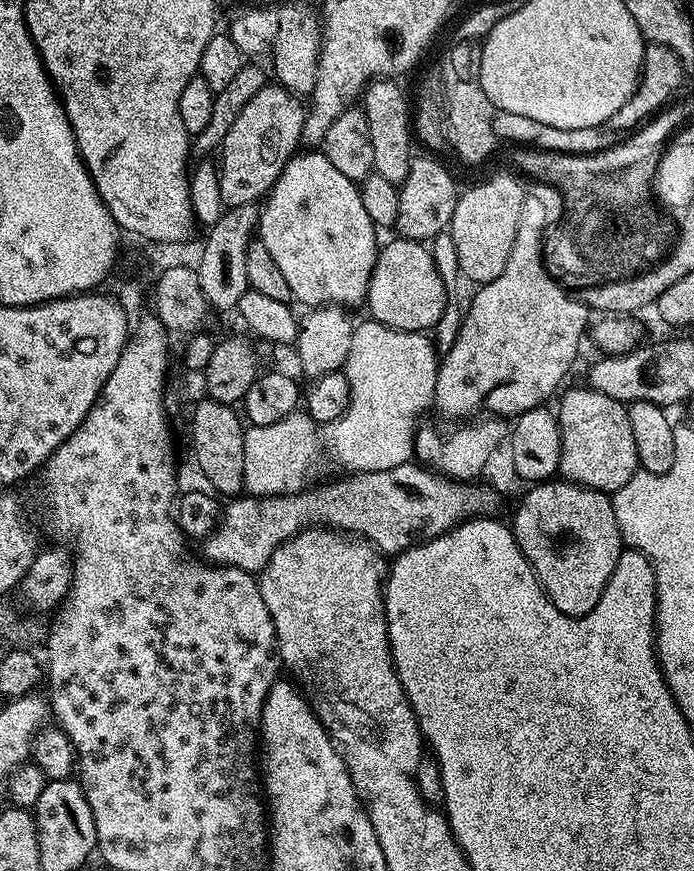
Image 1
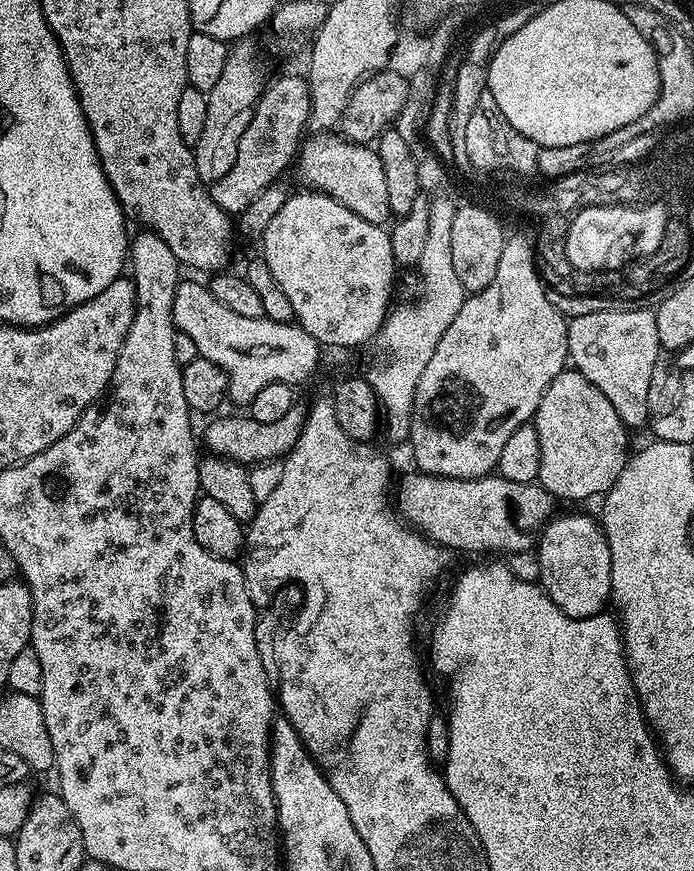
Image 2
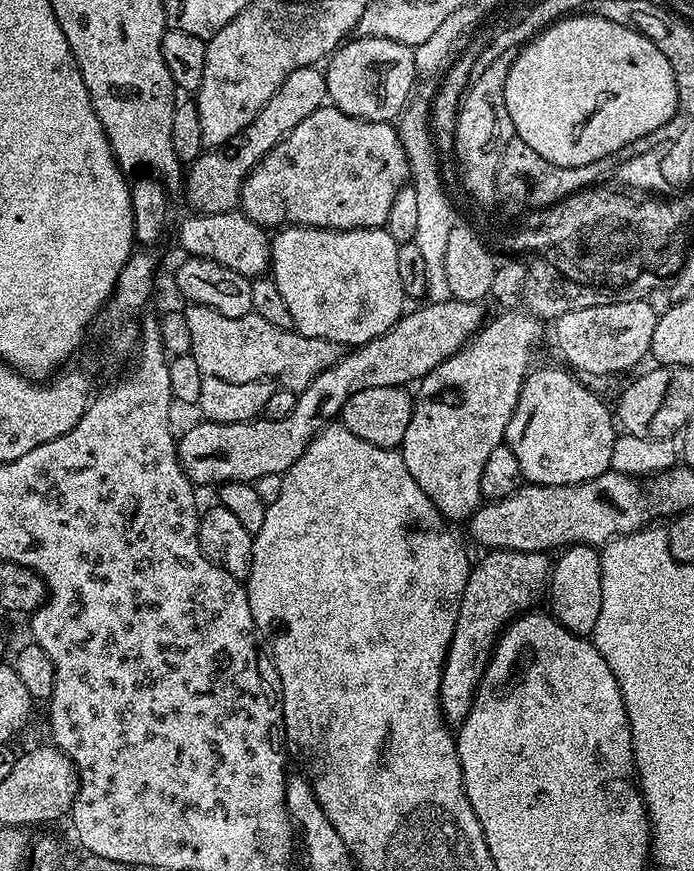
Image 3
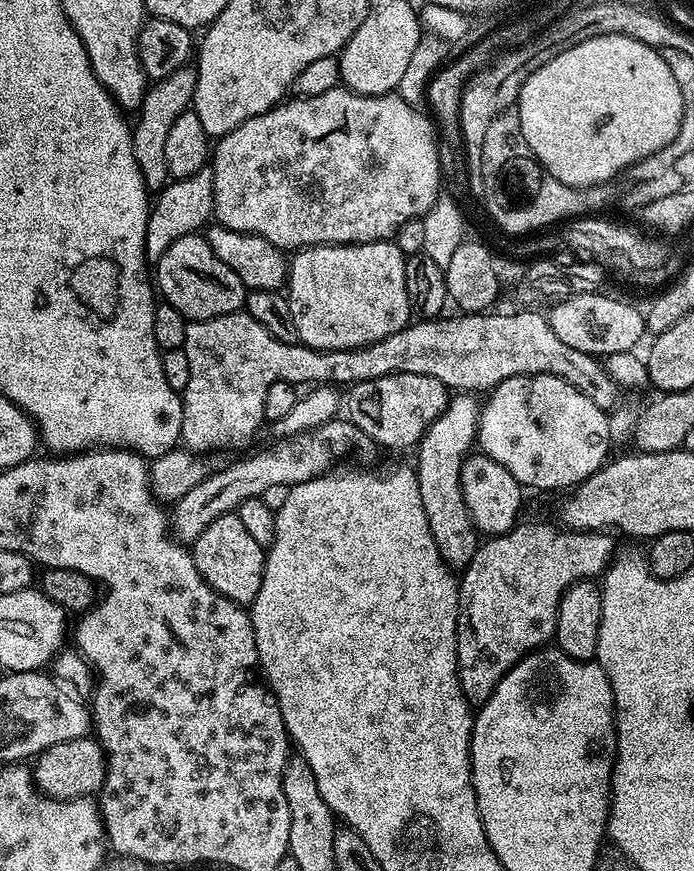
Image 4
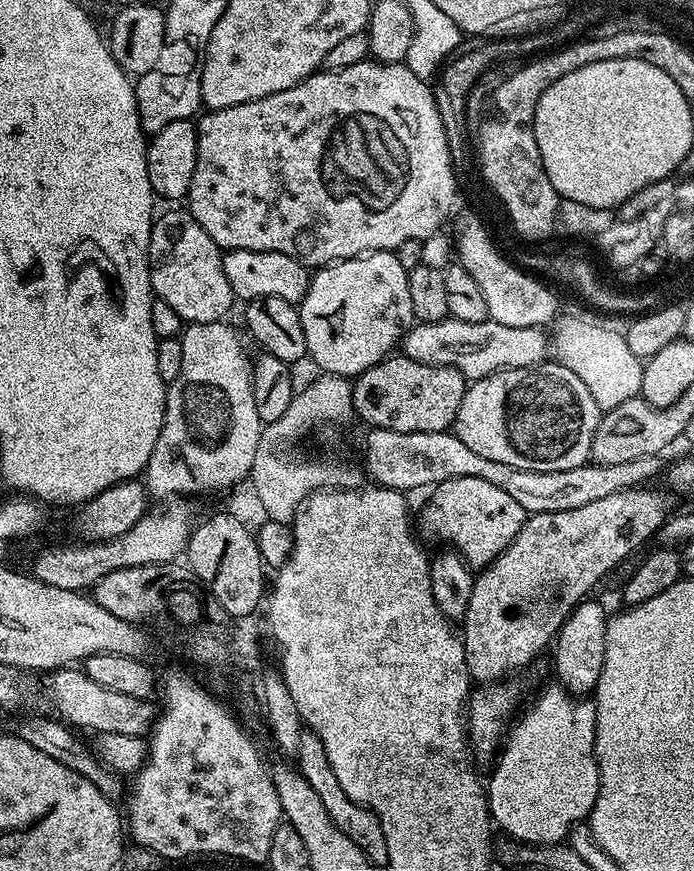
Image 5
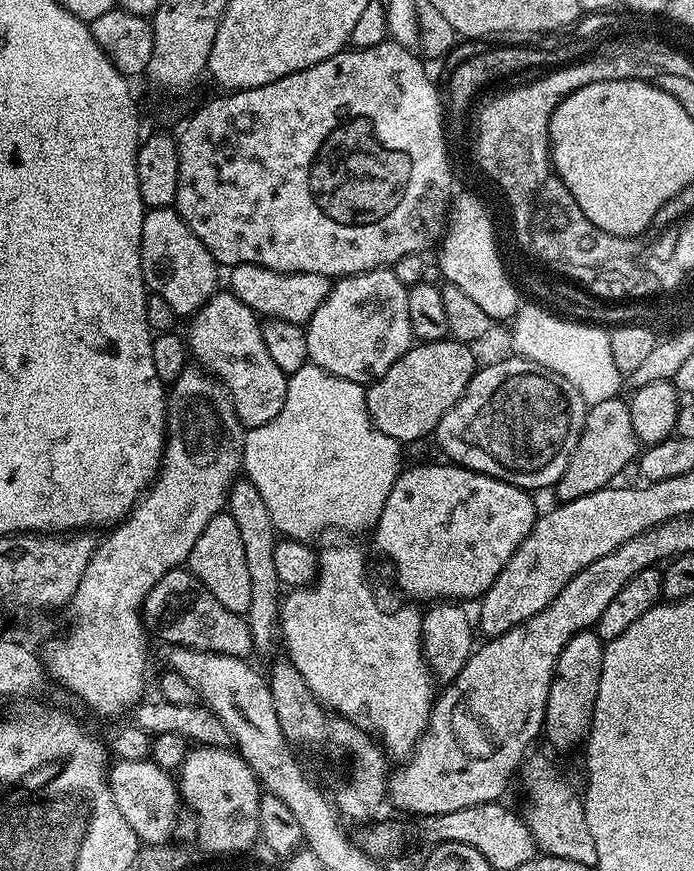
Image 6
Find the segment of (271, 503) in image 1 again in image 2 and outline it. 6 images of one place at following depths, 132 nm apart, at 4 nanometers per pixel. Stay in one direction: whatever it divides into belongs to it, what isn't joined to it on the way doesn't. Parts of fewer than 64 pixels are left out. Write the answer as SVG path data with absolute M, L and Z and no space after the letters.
M411 470L404 477L399 477L395 485L397 511L405 523L411 524L421 535L432 540L435 544L459 552L528 552L533 551L538 537L544 530L544 525L554 515L554 498L541 488L539 483L510 482L498 474L482 478L442 478L431 476L419 470Z

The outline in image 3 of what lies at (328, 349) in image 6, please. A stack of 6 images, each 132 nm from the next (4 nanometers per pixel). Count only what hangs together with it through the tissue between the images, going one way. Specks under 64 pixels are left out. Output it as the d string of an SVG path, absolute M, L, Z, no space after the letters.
M289 226L279 229L272 236L272 267L270 278L278 286L278 291L290 309L292 327L295 331L301 332L303 336L310 338L322 338L333 342L349 342L348 340L360 340L356 342L367 342L384 336L394 325L400 321L401 316L406 311L406 297L402 290L402 282L398 279L398 250L400 245L390 238L390 234L385 228L351 228L345 232L335 232L333 228L301 228L299 226Z

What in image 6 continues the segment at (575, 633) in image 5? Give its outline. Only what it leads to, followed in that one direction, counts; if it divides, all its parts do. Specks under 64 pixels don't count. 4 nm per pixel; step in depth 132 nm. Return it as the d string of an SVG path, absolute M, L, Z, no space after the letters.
M585 630L572 636L570 642L556 659L556 669L552 675L550 694L544 711L543 735L556 748L572 748L575 744L583 745L592 725L594 702L598 698L598 682L602 678L602 658L605 641L595 631Z

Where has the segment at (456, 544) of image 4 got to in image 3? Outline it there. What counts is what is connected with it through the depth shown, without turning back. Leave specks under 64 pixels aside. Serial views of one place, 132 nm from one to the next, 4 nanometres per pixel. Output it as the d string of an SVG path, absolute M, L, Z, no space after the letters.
M527 310L500 312L493 320L491 317L484 327L475 336L471 337L460 351L455 352L450 358L446 358L437 368L430 370L428 376L419 381L418 389L420 388L420 393L418 391L415 393L410 426L406 426L406 438L400 443L399 451L406 462L406 470L410 470L410 478L414 478L414 482L418 482L418 486L422 486L426 498L430 498L430 502L434 502L434 506L442 513L445 521L461 520L461 522L467 522L471 520L476 509L480 507L482 503L480 494L482 490L482 470L486 470L486 458L490 458L491 452L498 445L505 443L506 426L514 414L514 408L518 406L518 398L522 394L524 380L527 379L529 371L533 367L532 355L540 348L540 339L544 336L543 327L545 325Z

